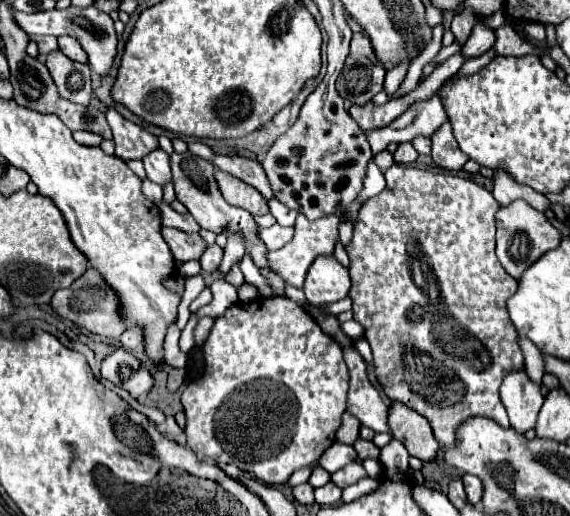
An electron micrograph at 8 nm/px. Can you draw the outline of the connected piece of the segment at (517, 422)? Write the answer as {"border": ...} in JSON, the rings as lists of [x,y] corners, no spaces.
{"border":[[[523,370],[509,372],[501,384],[501,400],[509,414],[511,428],[519,434],[531,430],[543,406],[541,386],[531,382]]]}

